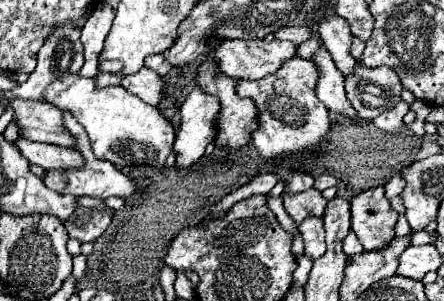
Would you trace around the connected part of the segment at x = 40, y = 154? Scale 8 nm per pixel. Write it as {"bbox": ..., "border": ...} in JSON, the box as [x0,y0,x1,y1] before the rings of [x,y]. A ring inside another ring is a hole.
{"bbox":[16,140,84,170],"border":[[[16,140],[18,150],[30,160],[30,164],[38,164],[44,170],[68,170],[68,168],[84,168],[84,158],[76,148],[60,148],[56,144],[42,144],[30,140]]]}

